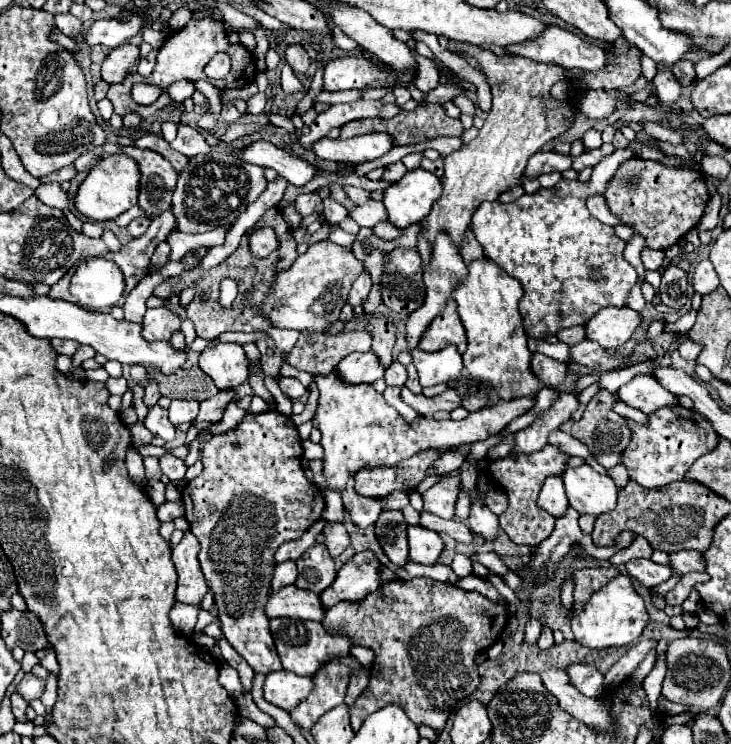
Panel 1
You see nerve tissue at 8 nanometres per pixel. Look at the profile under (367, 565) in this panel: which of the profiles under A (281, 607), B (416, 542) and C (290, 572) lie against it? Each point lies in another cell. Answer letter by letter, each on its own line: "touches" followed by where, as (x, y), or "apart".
A: touches (321, 603)
B: apart
C: apart

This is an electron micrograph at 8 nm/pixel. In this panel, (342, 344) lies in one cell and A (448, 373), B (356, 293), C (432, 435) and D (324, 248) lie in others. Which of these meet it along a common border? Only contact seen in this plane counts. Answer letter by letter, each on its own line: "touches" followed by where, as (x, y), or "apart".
A: apart
B: apart
C: touches (324, 374)
D: touches (311, 330)

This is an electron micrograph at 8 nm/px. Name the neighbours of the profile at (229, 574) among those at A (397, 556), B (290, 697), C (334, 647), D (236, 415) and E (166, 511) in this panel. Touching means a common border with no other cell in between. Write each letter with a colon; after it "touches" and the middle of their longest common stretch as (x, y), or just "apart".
A: apart
B: touches (273, 671)
C: touches (274, 644)
D: touches (230, 428)
E: touches (183, 507)

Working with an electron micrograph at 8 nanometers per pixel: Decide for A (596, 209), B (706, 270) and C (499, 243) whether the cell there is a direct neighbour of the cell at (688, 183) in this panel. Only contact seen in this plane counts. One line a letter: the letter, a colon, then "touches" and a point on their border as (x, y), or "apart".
A: touches (609, 210)
B: apart
C: touches (615, 172)

